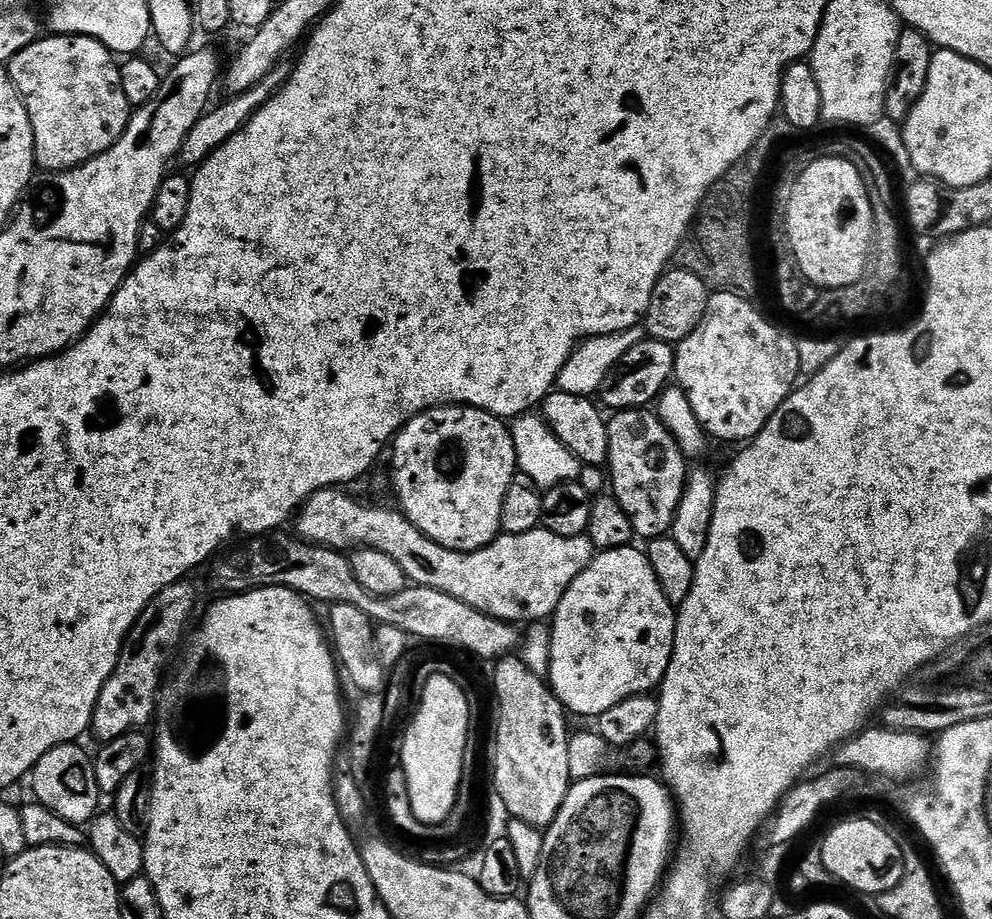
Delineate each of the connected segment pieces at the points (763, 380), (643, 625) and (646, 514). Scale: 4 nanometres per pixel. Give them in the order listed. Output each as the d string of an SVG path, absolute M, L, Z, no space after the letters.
M713 291L706 302L702 322L694 326L692 333L682 343L675 345L674 380L686 394L690 410L694 410L694 418L698 418L701 428L713 441L725 440L735 446L751 442L760 435L766 422L770 422L778 406L786 402L802 376L796 340L779 332L752 303L751 299L734 292Z
M629 546L605 552L597 551L586 566L586 570L582 570L582 574L578 574L578 578L574 578L574 582L570 582L566 594L562 594L562 602L558 602L556 613L550 618L552 641L550 642L550 666L546 680L552 693L559 698L560 705L573 717L576 715L595 718L602 714L602 710L610 710L610 706L618 706L618 702L622 702L626 698L655 693L670 666L672 647L674 646L674 630L676 629L676 614L677 609L668 601L666 594L662 594L662 586L658 586L658 578L654 578L654 569L650 566L647 555L641 549L639 552L636 546Z
M631 408L628 412L617 412L608 420L608 462L607 475L610 477L610 492L626 510L626 518L630 518L630 526L641 541L656 540L659 536L668 536L672 530L674 514L678 510L678 502L684 493L684 483L688 480L689 461L684 452L676 445L676 440L666 430L655 411L643 408Z

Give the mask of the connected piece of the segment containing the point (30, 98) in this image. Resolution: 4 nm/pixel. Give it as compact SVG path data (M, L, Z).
M48 34L35 40L30 46L26 46L22 54L7 61L6 67L8 76L16 87L16 93L20 95L30 114L30 126L34 130L37 169L48 174L66 172L110 150L110 146L114 146L114 142L122 138L128 125L130 109L126 102L126 94L122 94L120 64L102 42L89 36Z

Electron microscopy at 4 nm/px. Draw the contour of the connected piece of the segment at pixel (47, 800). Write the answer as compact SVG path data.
M75 743L63 744L58 746L54 750L50 750L41 760L36 763L36 767L32 769L30 773L30 781L32 780L32 788L30 784L30 792L32 792L37 801L41 804L45 804L50 810L54 810L54 814L58 814L62 818L66 818L66 822L77 826L87 825L88 821L93 816L97 815L98 809L96 808L100 804L102 799L102 793L100 787L96 784L96 775L92 769L92 760L90 756L87 756L82 749L76 748Z

